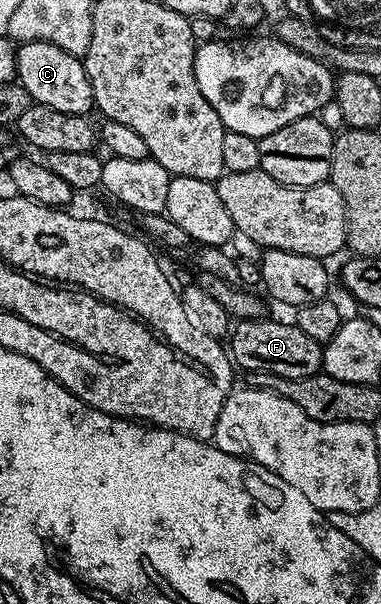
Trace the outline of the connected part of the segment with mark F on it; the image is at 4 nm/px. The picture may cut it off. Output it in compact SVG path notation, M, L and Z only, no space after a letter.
M238 321L229 332L228 354L235 368L285 379L307 379L322 371L323 344L312 340L293 322Z

